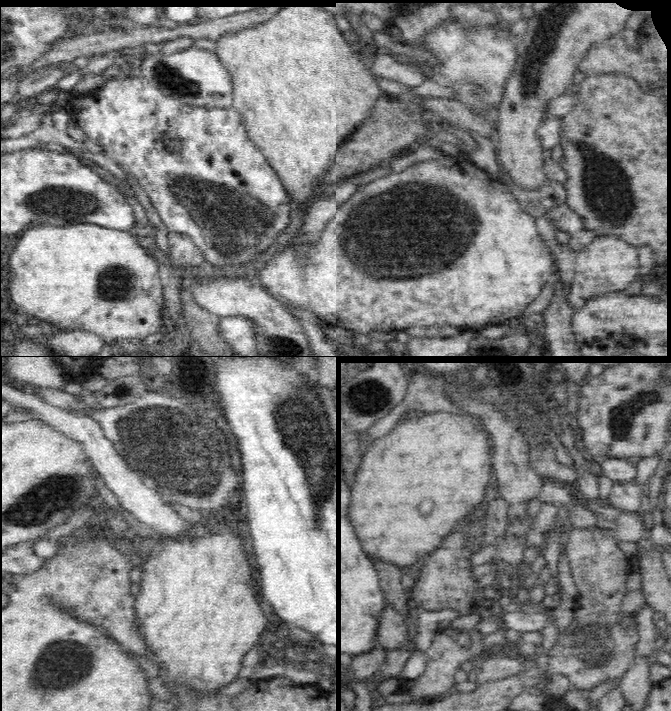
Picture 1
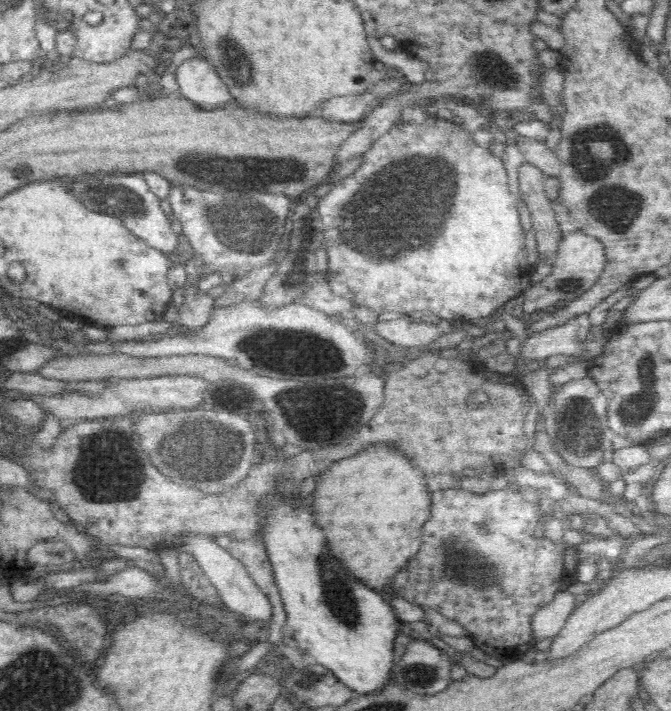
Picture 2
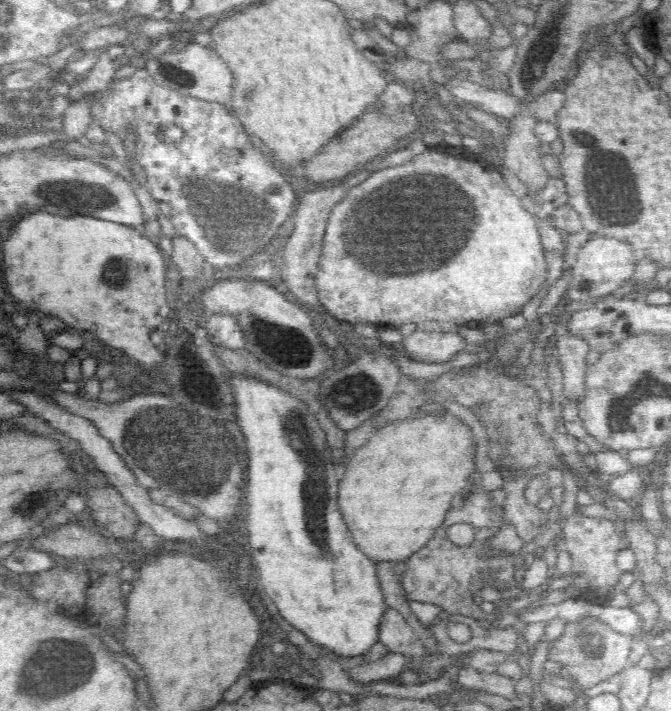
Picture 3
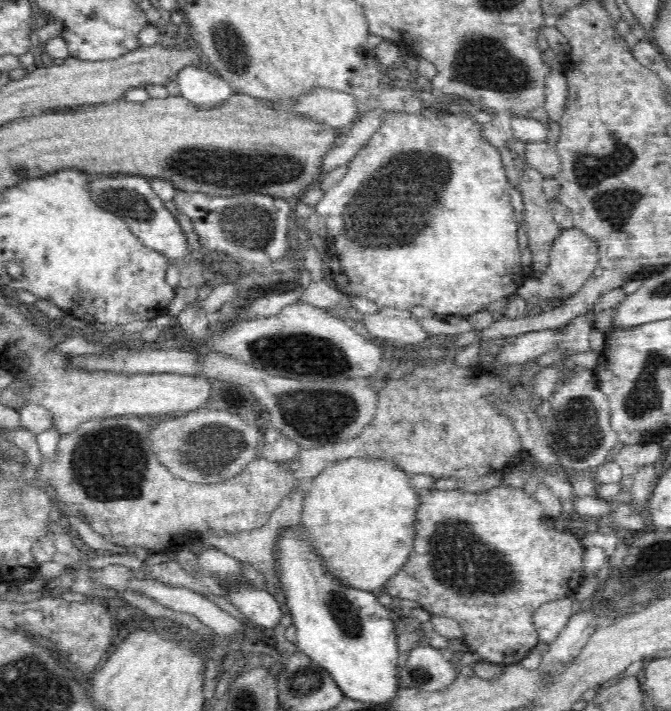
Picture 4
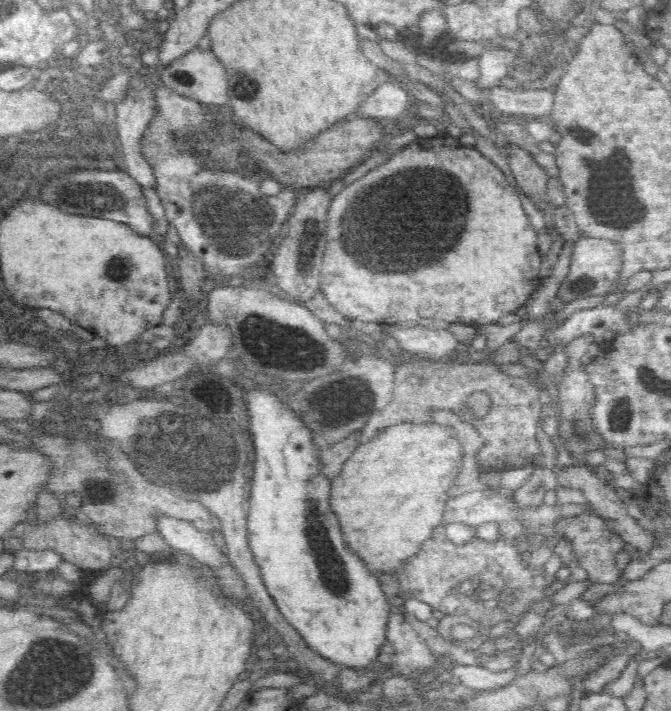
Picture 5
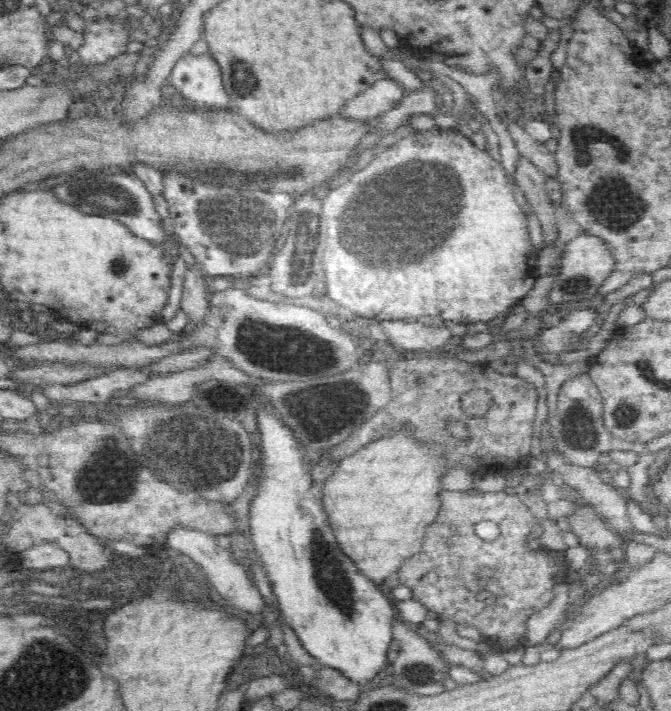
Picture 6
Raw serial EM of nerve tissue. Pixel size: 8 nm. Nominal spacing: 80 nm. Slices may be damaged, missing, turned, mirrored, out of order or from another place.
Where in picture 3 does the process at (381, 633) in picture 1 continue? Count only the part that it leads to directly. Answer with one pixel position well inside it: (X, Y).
(397, 635)

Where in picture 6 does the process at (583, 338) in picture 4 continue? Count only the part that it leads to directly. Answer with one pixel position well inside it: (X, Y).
(564, 338)

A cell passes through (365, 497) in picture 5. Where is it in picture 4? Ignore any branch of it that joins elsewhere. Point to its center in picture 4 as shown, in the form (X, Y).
(358, 515)

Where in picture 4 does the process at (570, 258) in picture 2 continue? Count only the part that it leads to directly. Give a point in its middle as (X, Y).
(574, 255)

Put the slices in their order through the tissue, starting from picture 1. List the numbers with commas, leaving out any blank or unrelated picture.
1, 3, 5, 6, 2, 4

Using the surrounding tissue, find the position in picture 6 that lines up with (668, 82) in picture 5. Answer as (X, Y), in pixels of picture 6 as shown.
(668, 82)

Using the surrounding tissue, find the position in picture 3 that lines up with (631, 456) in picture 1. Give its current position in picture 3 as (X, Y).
(626, 449)

